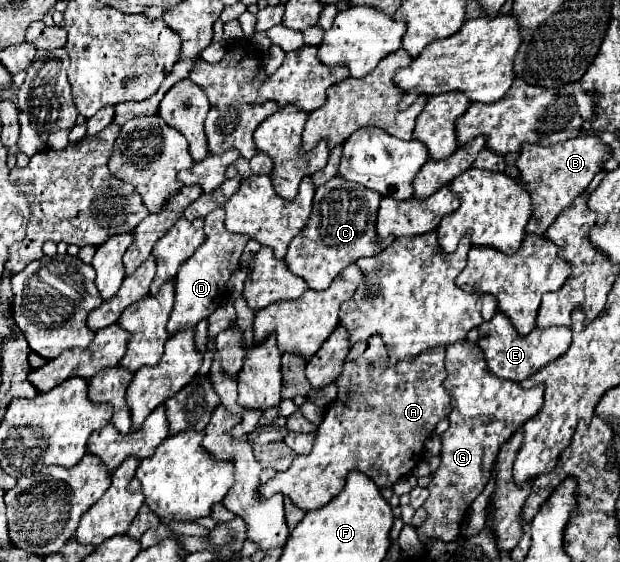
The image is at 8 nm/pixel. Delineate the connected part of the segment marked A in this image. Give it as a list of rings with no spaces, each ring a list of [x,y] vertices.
[[[373,335],[363,343],[355,343],[343,361],[341,375],[335,379],[339,393],[337,399],[327,407],[325,417],[315,433],[313,451],[309,455],[297,455],[295,463],[287,471],[277,473],[271,481],[263,483],[259,489],[261,495],[271,497],[275,493],[283,493],[289,495],[291,501],[303,511],[311,511],[329,503],[343,489],[345,477],[353,469],[369,475],[379,487],[393,485],[399,477],[413,471],[421,459],[427,437],[435,431],[435,425],[451,413],[451,397],[443,387],[445,377],[445,347],[441,345],[423,351],[409,361],[399,361],[393,365],[389,363],[387,345],[379,335]]]

